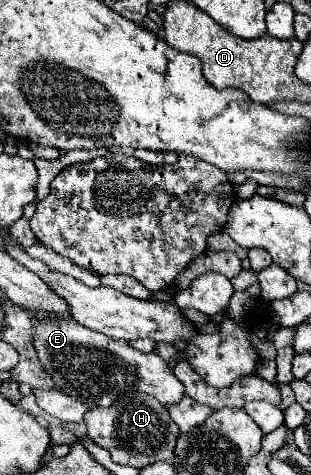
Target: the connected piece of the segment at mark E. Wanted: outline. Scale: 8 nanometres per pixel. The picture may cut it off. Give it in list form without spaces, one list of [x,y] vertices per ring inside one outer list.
[[[64,316],[44,320],[32,318],[32,322],[32,344],[36,344],[36,354],[44,368],[48,368],[56,388],[70,398],[84,402],[88,408],[110,406],[116,396],[128,390],[150,394],[162,404],[176,404],[184,396],[184,386],[176,380],[168,362],[164,362],[156,352],[138,352],[124,340],[84,328],[76,320]]]

